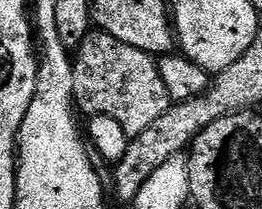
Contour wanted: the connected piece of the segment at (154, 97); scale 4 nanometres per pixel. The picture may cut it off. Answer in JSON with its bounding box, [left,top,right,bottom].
[73,30,173,137]

